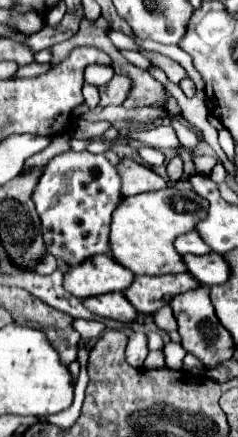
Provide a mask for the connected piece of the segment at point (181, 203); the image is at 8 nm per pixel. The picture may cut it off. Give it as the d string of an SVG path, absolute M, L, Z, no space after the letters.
M192 186L188 192L142 192L128 196L112 214L110 246L112 256L122 266L128 266L136 276L162 276L188 272L182 254L174 248L174 240L196 228L196 224L206 218L208 202L200 198Z

